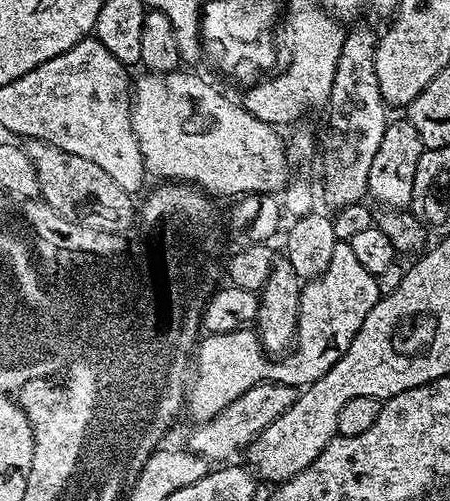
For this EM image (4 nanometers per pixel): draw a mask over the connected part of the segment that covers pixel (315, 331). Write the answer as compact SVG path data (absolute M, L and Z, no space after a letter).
M339 241L325 273L303 283L295 341L290 353L284 354L278 361L272 361L264 351L258 334L251 329L204 334L198 340L193 355L193 378L185 396L185 407L188 412L191 410L192 420L195 423L209 421L221 413L225 405L233 405L241 393L253 389L253 385L258 383L284 383L296 389L310 387L325 377L325 373L329 373L329 369L333 369L341 357L345 357L345 349L353 345L357 329L365 325L369 309L377 305L379 298L376 275L366 271L357 261L350 242Z

